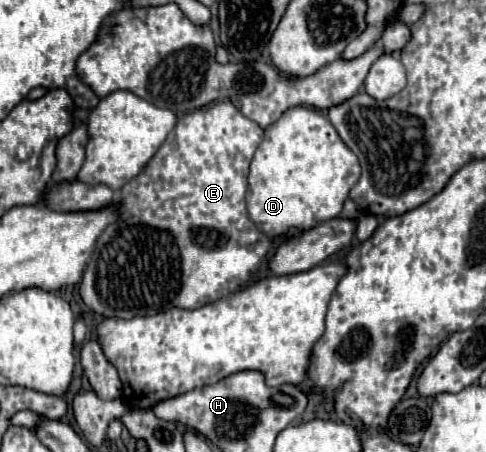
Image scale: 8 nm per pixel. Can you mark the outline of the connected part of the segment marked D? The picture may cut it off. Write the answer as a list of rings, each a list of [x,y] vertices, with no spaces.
[[[291,107],[275,123],[265,127],[265,139],[251,161],[247,191],[249,217],[271,239],[285,235],[291,227],[307,231],[341,213],[359,175],[357,157],[345,147],[329,119],[315,109]]]

